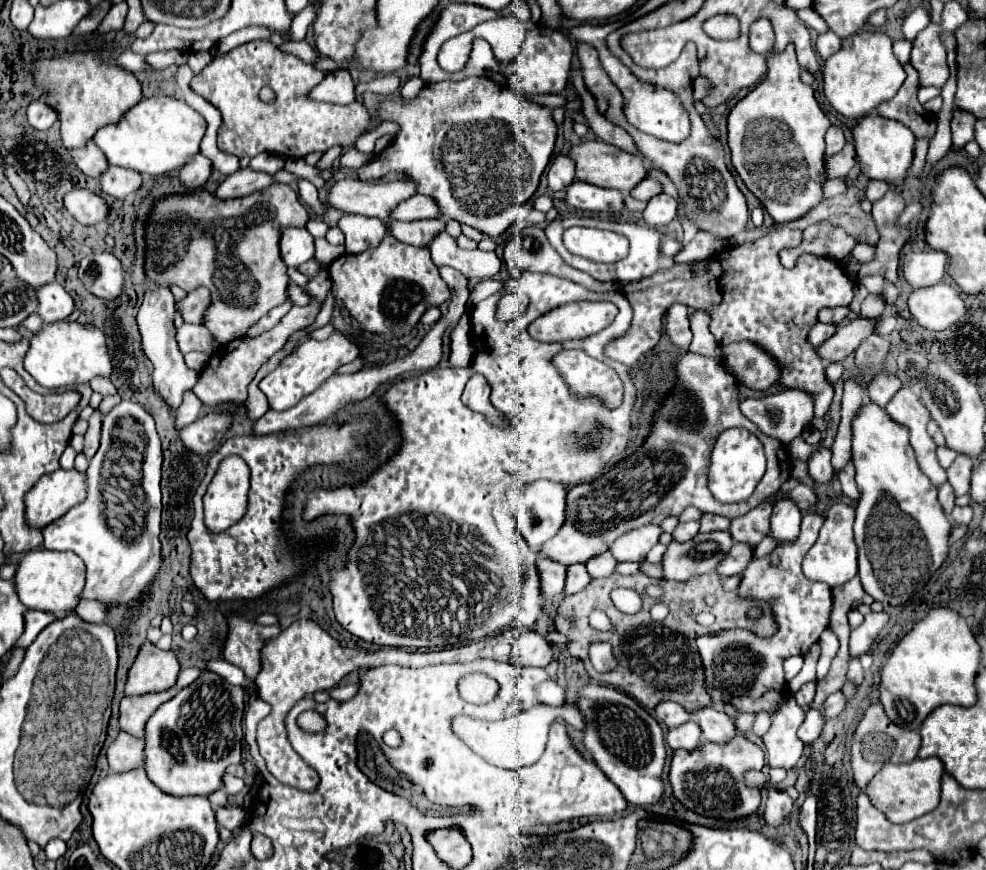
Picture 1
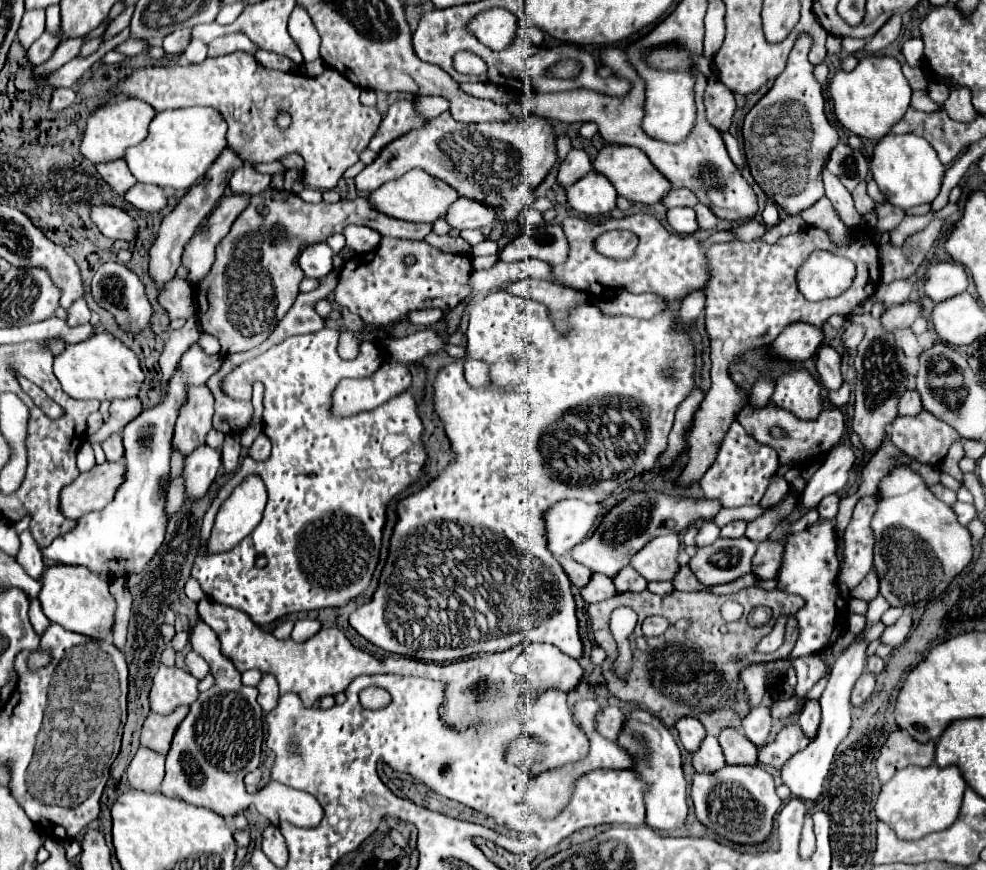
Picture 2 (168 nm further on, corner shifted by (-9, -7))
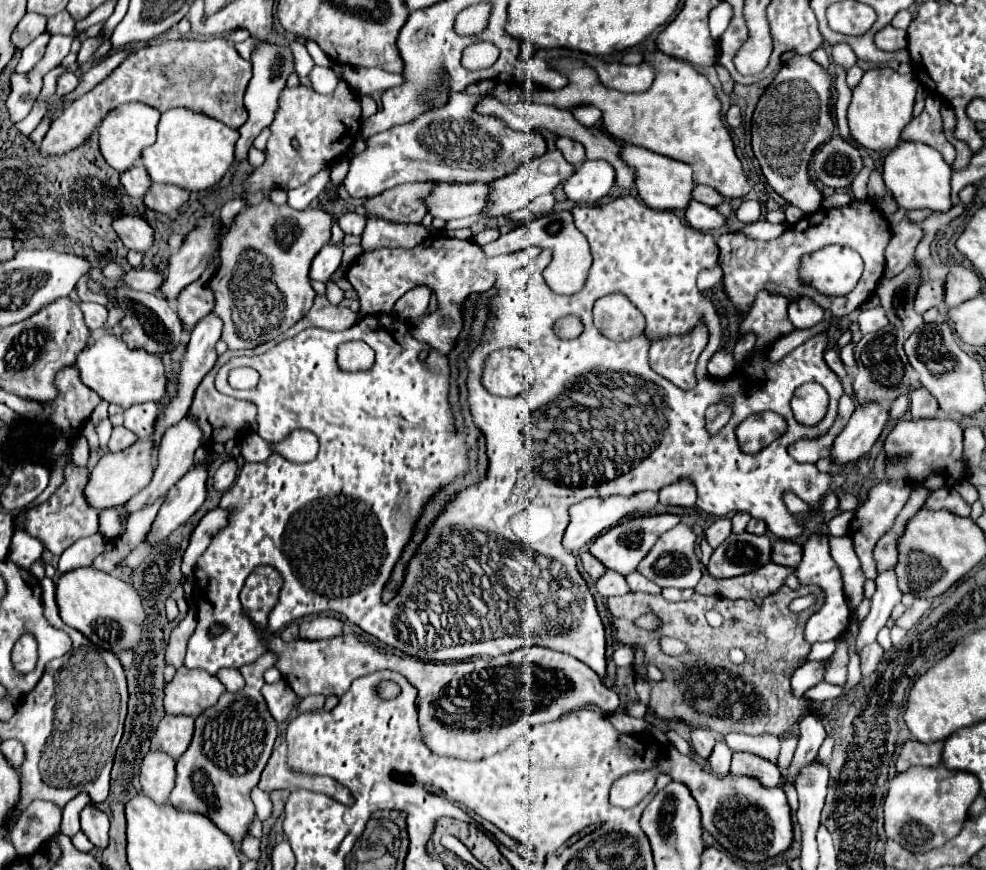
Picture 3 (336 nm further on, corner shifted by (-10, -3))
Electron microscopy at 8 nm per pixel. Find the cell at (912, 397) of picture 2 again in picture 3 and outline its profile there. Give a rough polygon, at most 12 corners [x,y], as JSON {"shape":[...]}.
{"shape":[[927,389],[911,393],[913,419],[933,419],[939,403]]}

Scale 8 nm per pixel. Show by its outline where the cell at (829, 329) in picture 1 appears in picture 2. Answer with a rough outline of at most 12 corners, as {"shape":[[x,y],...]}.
{"shape":[[846,325],[842,333],[844,349],[854,349],[862,341],[864,329]]}

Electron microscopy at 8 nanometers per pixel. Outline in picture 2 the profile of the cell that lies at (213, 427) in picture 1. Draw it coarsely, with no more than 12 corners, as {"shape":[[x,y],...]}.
{"shape":[[196,447],[184,461],[186,497],[200,499],[220,469],[220,451]]}

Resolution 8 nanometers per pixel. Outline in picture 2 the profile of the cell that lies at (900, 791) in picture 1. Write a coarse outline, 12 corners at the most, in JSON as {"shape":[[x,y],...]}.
{"shape":[[956,765],[900,769],[876,815],[902,839],[950,827],[966,781]]}

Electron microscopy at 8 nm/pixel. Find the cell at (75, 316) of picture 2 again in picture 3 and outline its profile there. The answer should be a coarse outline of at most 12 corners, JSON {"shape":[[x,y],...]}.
{"shape":[[81,303],[91,331],[105,327],[107,309],[97,303]]}

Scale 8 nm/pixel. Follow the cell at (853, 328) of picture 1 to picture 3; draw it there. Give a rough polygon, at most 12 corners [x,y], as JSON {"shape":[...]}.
{"shape":[[943,279],[921,283],[915,311],[939,307],[945,295]]}

